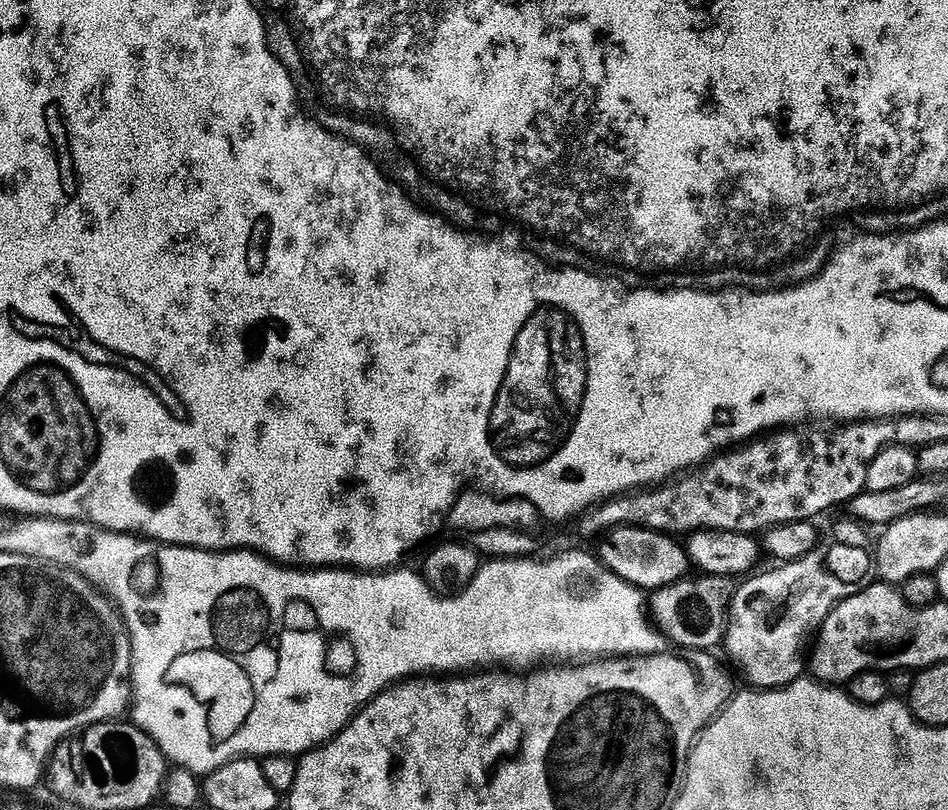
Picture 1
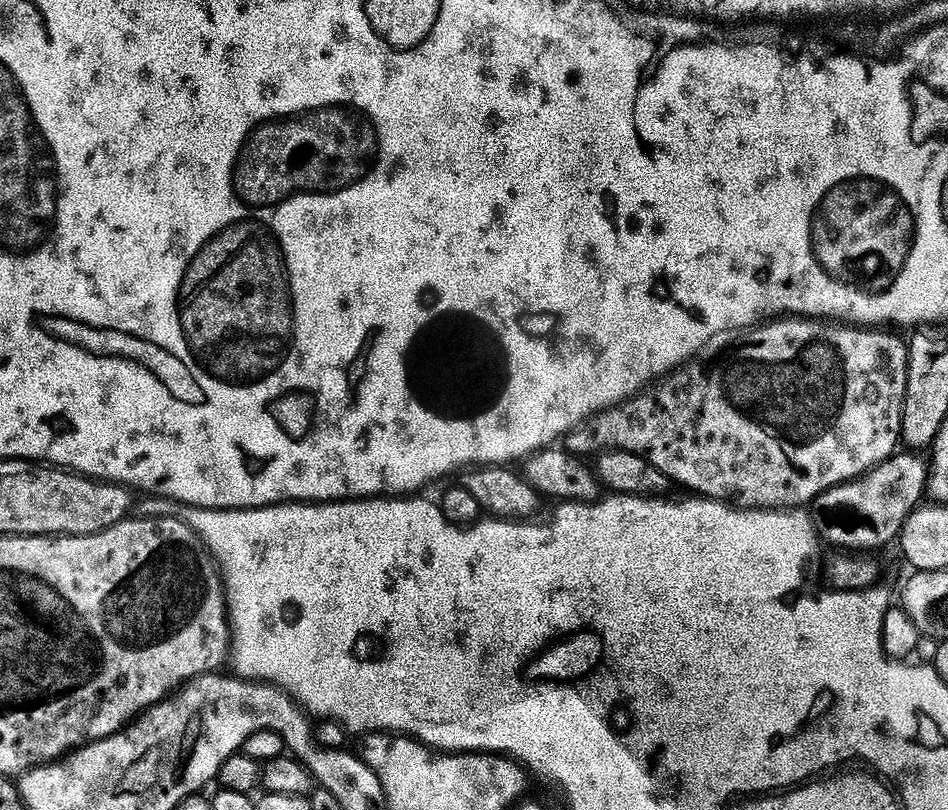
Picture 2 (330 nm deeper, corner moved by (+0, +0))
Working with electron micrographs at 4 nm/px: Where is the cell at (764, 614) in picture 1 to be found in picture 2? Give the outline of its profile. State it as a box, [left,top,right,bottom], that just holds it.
[816,452,929,552]

